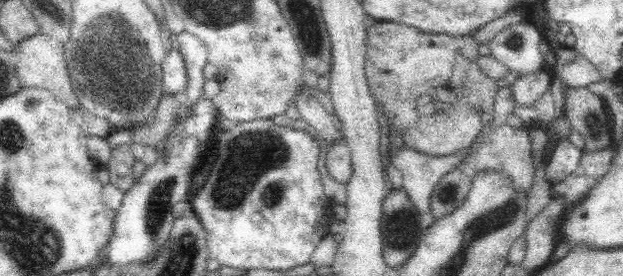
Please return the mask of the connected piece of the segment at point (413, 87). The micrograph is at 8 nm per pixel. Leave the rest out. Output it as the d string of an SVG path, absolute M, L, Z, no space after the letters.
M378 21L370 28L366 28L366 54L364 59L364 70L370 93L377 104L381 104L382 110L387 118L388 126L394 130L402 131L402 128L410 128L418 122L418 111L416 100L422 95L428 95L436 88L446 88L452 77L452 66L456 62L458 53L454 37L446 33L426 33L418 28L406 24Z

